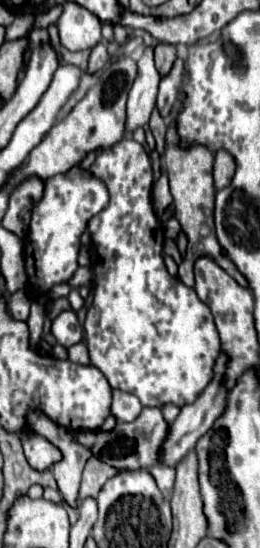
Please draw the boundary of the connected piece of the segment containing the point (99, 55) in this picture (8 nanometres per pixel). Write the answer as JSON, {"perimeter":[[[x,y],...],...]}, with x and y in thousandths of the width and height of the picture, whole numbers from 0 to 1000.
{"perimeter":[[[377,77],[377,80],[354,88],[346,117],[338,117],[338,131],[362,135],[362,131],[385,128],[415,109],[423,109],[423,102],[415,102],[415,91],[408,91],[408,77]]]}

